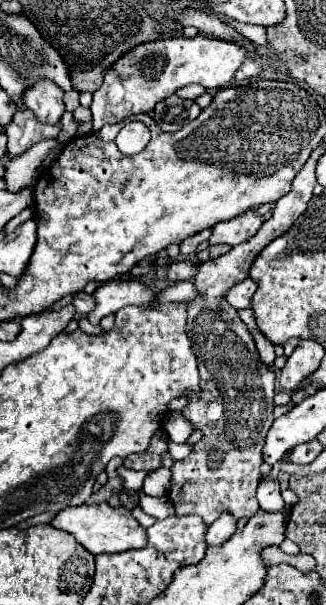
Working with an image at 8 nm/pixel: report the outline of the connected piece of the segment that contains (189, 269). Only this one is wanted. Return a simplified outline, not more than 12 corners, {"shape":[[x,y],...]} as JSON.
{"shape":[[175,261],[167,267],[171,283],[193,279],[197,267],[191,261]]}

